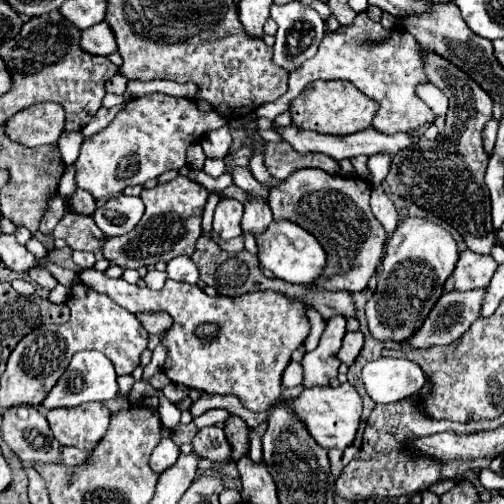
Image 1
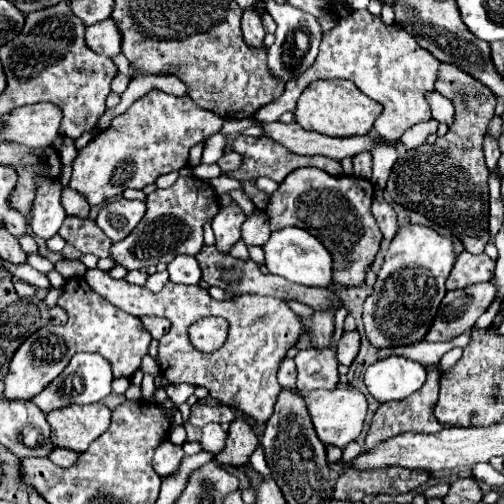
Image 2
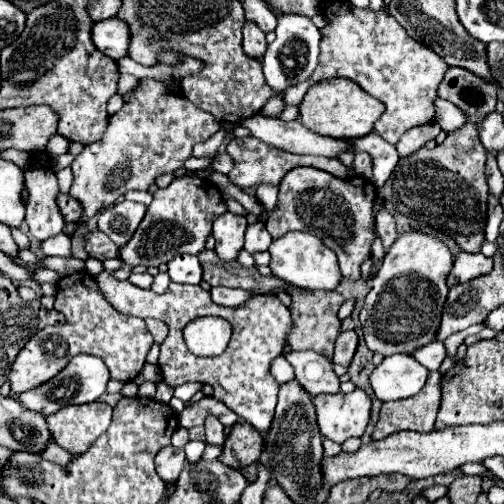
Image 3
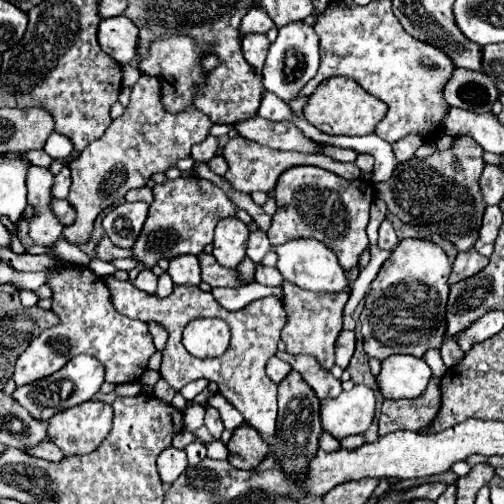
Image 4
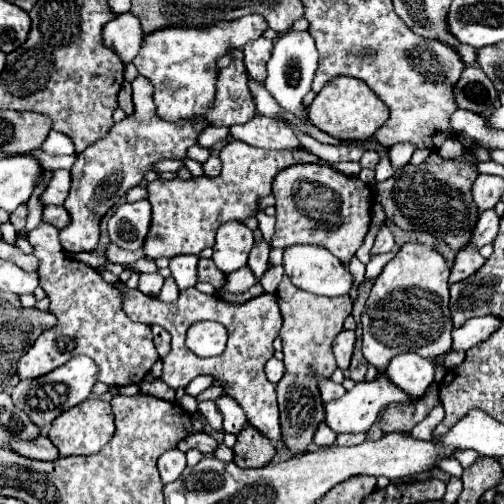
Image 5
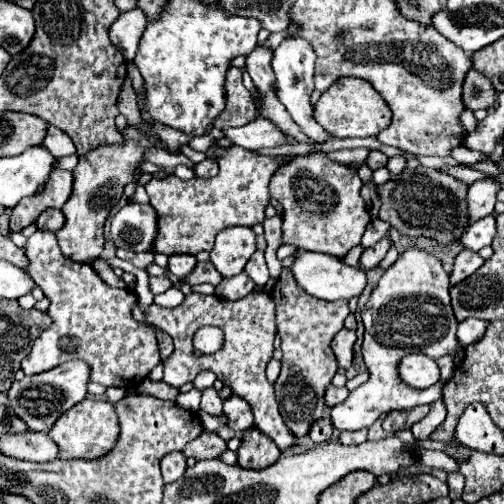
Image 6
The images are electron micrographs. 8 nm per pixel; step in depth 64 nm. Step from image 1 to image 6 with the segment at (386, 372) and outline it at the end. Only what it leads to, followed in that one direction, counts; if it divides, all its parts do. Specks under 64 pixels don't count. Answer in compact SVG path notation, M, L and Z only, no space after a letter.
M408 354L400 360L400 376L406 384L416 388L430 388L440 380L438 362L424 354Z

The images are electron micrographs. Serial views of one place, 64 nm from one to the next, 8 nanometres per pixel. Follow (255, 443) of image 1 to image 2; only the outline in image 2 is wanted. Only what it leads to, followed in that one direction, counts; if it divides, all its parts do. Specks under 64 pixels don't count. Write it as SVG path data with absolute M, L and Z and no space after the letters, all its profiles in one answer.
M258 446L258 450L252 454L250 464L252 464L252 468L254 468L254 470L256 470L256 472L258 472L263 479L271 478L271 471L267 466L266 460L264 460L262 446Z

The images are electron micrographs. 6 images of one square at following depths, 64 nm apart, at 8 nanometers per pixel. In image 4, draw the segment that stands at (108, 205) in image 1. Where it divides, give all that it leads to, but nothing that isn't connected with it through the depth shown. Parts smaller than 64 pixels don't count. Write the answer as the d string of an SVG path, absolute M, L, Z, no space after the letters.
M124 202L118 204L114 210L110 210L108 216L102 220L102 224L108 238L116 246L130 250L142 232L146 216L148 216L146 202L132 202L132 204Z

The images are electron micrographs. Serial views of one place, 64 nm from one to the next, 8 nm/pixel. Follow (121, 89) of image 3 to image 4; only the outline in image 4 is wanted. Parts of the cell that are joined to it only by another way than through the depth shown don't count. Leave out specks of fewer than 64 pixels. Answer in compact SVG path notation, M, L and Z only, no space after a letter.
M122 66L122 86L130 86L132 88L132 84L136 84L136 80L140 78L140 72L138 72L138 68L134 68L134 66Z

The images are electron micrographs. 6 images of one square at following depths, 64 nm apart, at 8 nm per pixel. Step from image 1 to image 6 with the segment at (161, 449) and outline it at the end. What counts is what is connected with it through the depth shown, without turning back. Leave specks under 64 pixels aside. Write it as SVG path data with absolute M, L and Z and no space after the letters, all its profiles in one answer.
M172 452L172 454L164 456L160 466L162 466L164 484L172 484L178 478L182 478L182 474L186 472L186 458L184 458L182 452Z

